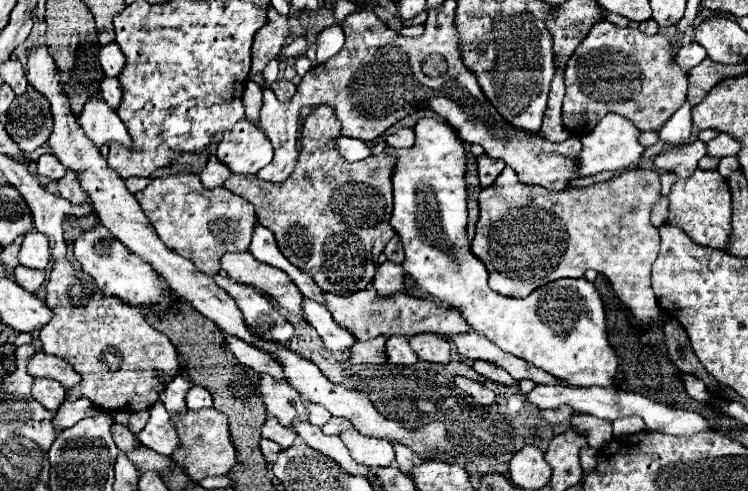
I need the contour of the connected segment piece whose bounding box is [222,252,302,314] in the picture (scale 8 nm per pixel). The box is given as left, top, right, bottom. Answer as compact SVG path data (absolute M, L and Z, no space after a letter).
M250 252L226 254L222 258L222 268L236 282L254 286L262 294L272 296L280 306L284 306L292 314L300 312L302 294L286 272L282 272L270 264L258 262Z

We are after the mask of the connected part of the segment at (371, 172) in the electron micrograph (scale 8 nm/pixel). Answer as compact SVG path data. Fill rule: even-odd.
M318 106L316 112L304 118L302 122L302 152L298 158L298 166L284 184L270 184L258 180L256 176L232 174L224 182L224 188L254 204L258 222L274 232L280 252L294 266L308 272L324 292L348 296L352 292L364 290L370 284L378 268L380 252L396 234L390 226L390 216L392 216L392 174L398 158L392 154L380 154L370 156L364 162L344 160L338 154L338 150L334 150L336 142L332 142L336 140L336 136L340 136L340 126L342 124L336 120L336 114L332 112L330 106ZM348 182L362 182L368 188L348 188Z

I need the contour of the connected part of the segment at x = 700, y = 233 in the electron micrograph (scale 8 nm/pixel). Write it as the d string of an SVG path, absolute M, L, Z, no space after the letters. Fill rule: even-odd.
M696 170L686 180L676 180L668 194L668 224L684 230L694 242L708 248L726 250L730 238L730 216L732 216L732 200L730 186L726 178L720 176L718 170Z

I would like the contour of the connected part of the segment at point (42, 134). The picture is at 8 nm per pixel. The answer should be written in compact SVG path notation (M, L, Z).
M28 86L22 96L16 96L6 112L6 132L22 152L34 152L48 142L52 132L50 104L38 90Z

